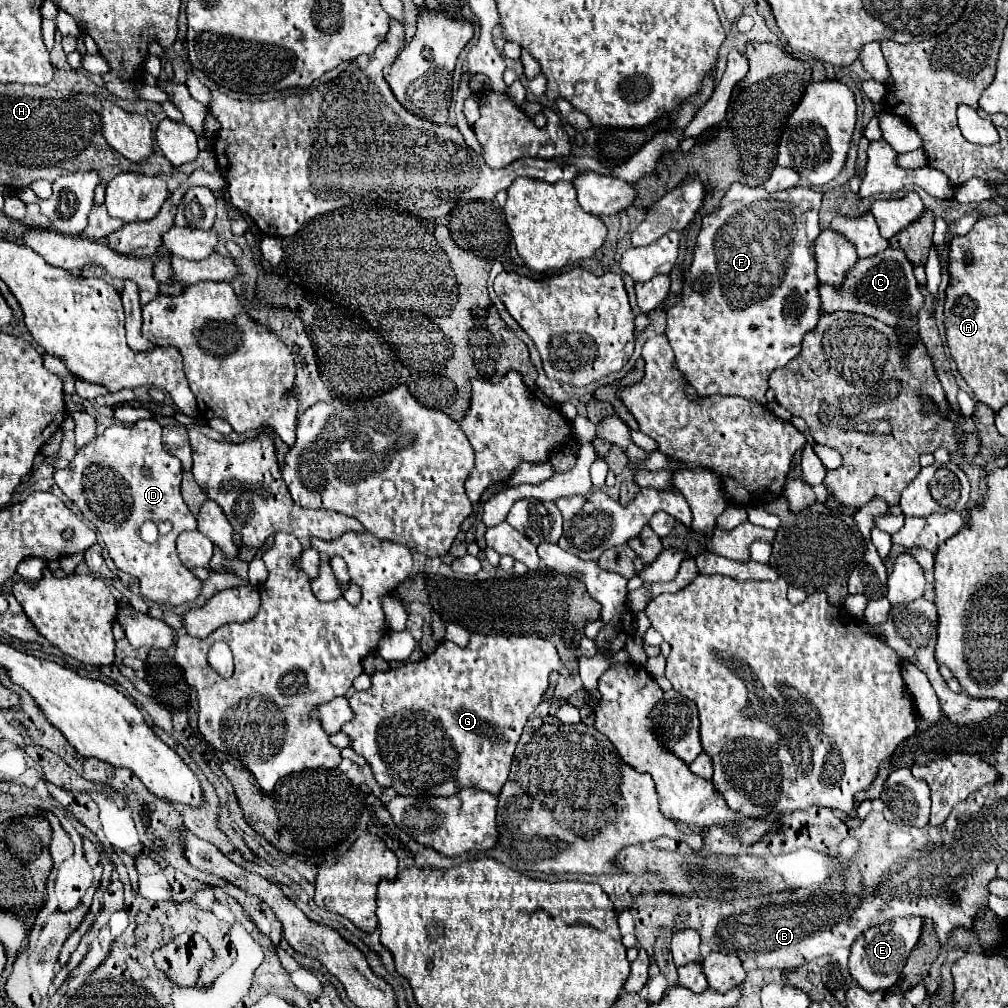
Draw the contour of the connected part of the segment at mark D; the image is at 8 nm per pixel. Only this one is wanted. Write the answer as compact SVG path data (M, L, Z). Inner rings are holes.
M155 419L107 427L103 435L77 451L67 469L55 469L55 483L99 531L115 567L139 579L141 595L161 607L179 607L193 603L203 587L201 579L179 561L175 549L177 535L195 531L197 521L179 491L181 461L163 449L161 429ZM147 519L169 521L173 529L155 543L145 543L139 537L139 527Z

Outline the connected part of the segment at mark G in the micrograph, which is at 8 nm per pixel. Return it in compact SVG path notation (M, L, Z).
M473 633L469 639L467 647L459 647L451 641L441 641L437 649L427 655L425 659L417 663L405 663L397 669L389 671L377 671L371 675L371 687L367 691L357 691L353 697L349 697L349 705L355 711L355 719L347 725L343 725L343 733L351 737L351 747L367 759L367 763L373 769L373 775L381 787L391 787L399 795L411 795L411 797L429 797L429 795L453 795L461 787L479 787L483 791L489 791L493 795L499 795L503 783L507 781L511 759L515 745L523 733L523 727L529 719L529 715L535 711L535 707L541 703L543 693L549 685L549 673L551 671L561 671L563 665L559 661L557 649L551 641L539 639L535 635L523 635L523 637L501 637L501 635L483 635L483 633Z

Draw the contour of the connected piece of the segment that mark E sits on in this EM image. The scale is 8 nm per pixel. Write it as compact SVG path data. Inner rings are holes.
M895 917L887 923L881 923L877 927L871 927L865 931L851 947L849 957L849 971L853 979L865 989L865 991L887 991L893 987L901 975L901 969L911 953L911 949L919 941L921 933L921 917Z

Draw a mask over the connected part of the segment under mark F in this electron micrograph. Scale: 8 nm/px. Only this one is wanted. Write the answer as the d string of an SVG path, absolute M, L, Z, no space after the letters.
M735 183L719 205L703 217L693 263L683 279L681 301L667 311L665 329L679 371L699 395L739 395L765 405L771 371L785 367L799 355L803 335L815 329L823 315L815 261L815 239L821 233L817 219L819 207L821 193L813 189L791 187L767 193L761 185L749 187Z

